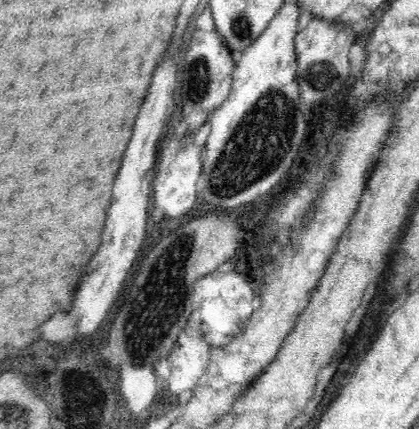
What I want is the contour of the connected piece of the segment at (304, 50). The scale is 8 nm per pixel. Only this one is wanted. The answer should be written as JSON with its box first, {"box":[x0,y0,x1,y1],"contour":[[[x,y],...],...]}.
{"box":[294,19,360,106],"contour":[[[312,19],[304,30],[301,30],[294,39],[294,50],[297,56],[297,83],[303,100],[303,106],[313,106],[319,101],[323,101],[329,95],[333,95],[339,87],[349,80],[349,49],[356,42],[360,35],[356,33],[352,25],[333,25],[324,19]]]}

